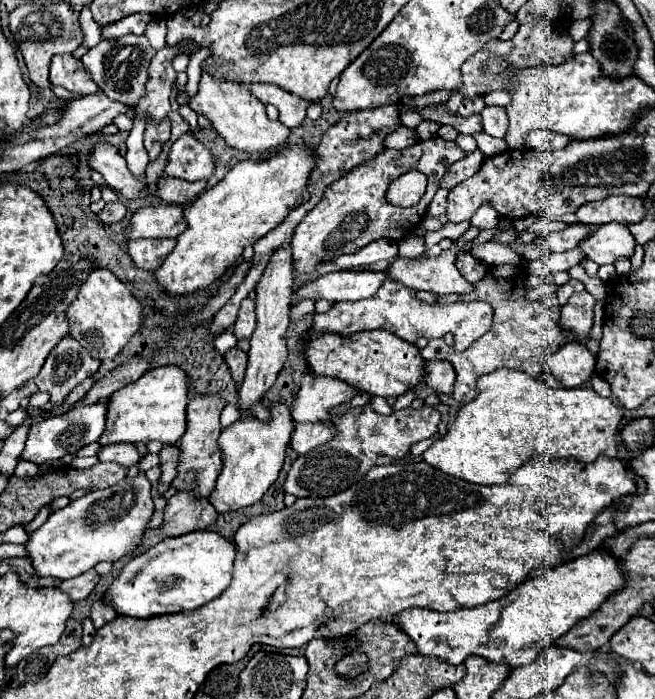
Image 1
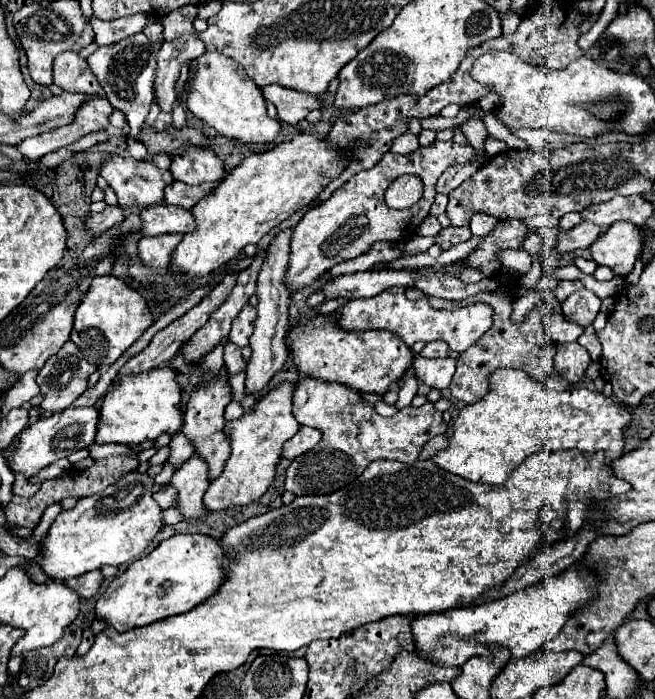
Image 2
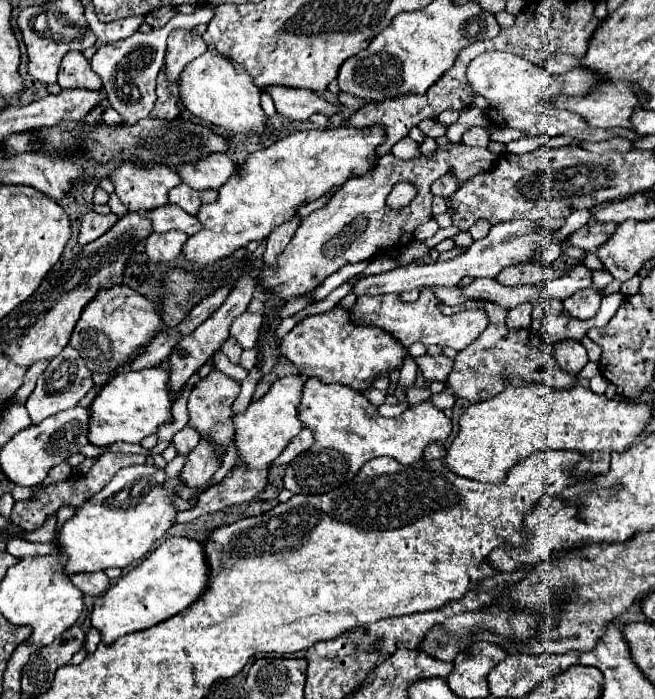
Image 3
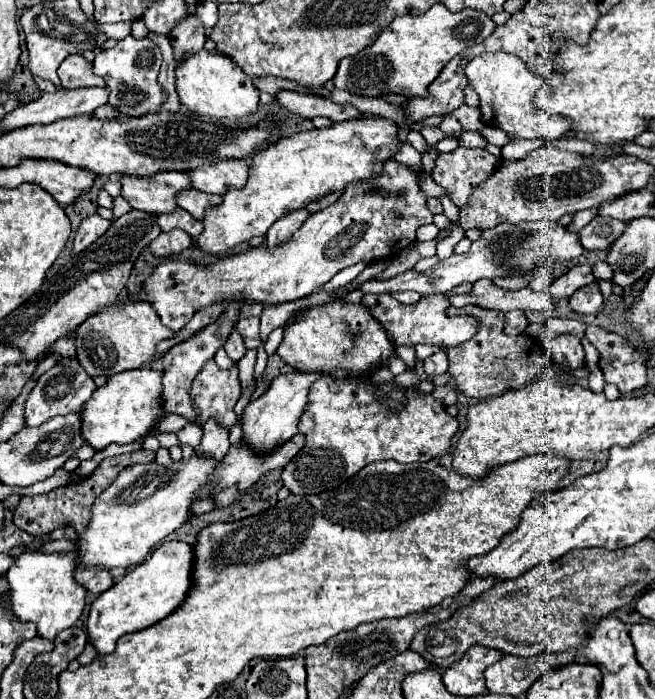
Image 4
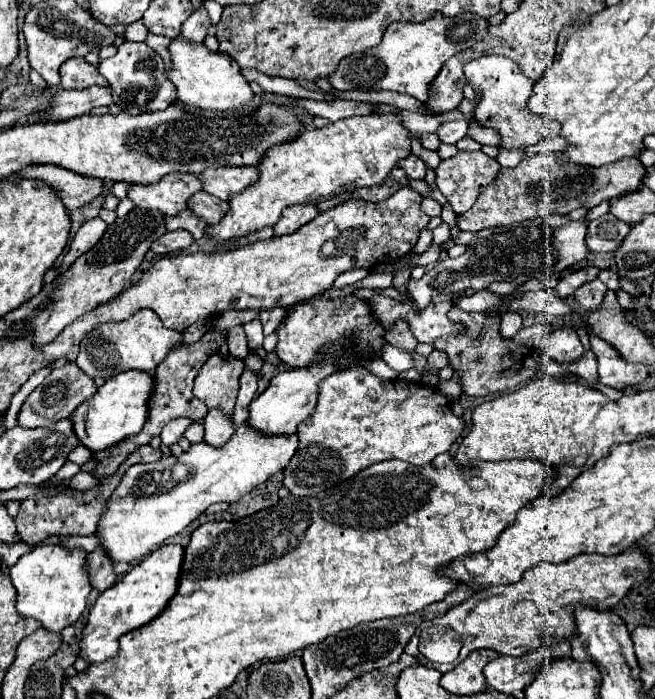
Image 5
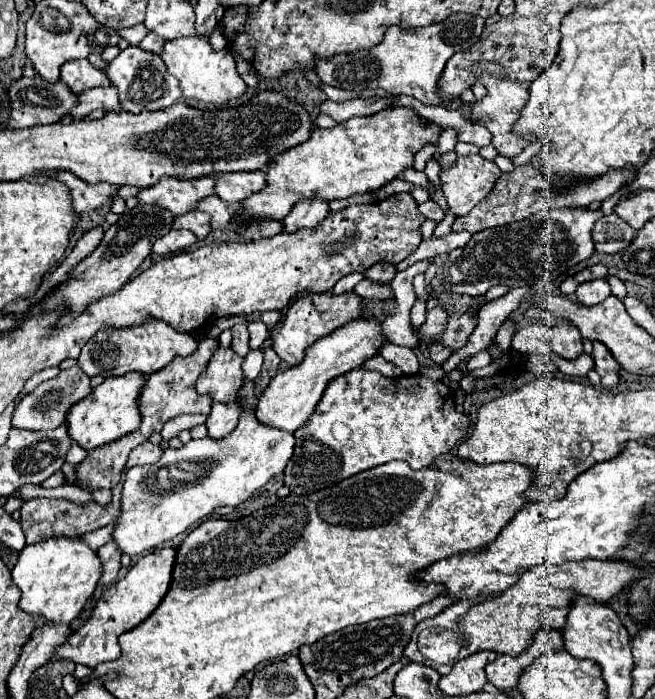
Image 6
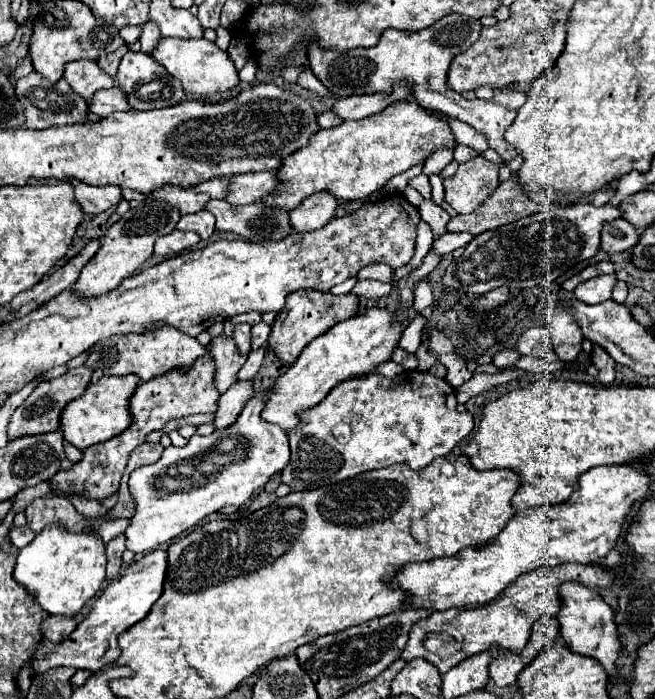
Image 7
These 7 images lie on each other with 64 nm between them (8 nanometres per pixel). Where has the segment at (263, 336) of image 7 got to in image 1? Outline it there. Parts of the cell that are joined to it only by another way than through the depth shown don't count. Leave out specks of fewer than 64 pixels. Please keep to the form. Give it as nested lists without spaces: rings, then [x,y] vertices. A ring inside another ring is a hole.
[[[244,298],[242,300],[242,306],[240,306],[240,312],[238,312],[238,318],[234,322],[234,334],[236,338],[248,338],[252,332],[254,332],[254,326],[256,326],[256,302],[252,298]]]

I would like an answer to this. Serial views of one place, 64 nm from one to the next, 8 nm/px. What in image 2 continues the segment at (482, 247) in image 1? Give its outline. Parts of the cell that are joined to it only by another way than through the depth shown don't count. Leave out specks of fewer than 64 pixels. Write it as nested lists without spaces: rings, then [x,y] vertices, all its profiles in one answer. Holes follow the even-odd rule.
[[[526,250],[520,252],[500,252],[500,264],[502,268],[512,268],[520,274],[526,274],[532,266],[532,256]]]

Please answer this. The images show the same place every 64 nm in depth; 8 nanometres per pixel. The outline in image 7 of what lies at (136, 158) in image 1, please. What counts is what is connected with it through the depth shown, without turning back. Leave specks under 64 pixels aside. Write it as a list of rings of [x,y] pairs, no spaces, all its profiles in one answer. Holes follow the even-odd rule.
[[[128,50],[124,54],[124,58],[120,60],[120,66],[118,66],[118,72],[114,76],[114,84],[122,88],[122,92],[126,94],[128,98],[128,104],[130,104],[130,110],[156,110],[156,108],[168,108],[168,106],[174,106],[178,102],[182,102],[182,86],[176,78],[172,78],[166,68],[152,60],[150,54],[146,52],[134,52],[134,50]]]

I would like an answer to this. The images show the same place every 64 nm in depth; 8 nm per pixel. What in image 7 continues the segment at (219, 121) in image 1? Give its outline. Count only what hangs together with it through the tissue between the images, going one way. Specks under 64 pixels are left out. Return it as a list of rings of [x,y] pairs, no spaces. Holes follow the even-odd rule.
[[[162,38],[152,56],[174,76],[182,82],[182,88],[190,96],[198,98],[210,98],[214,94],[226,94],[230,90],[236,90],[240,84],[238,70],[234,68],[234,62],[230,60],[228,52],[220,50],[214,42],[206,38]]]

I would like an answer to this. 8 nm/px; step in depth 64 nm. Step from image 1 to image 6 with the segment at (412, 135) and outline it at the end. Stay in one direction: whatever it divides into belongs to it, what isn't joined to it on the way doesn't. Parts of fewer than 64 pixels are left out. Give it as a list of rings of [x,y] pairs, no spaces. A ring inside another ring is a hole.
[[[406,168],[406,170],[402,172],[402,178],[408,180],[408,182],[412,182],[412,184],[416,184],[416,186],[422,186],[422,188],[428,186],[426,174],[420,172],[420,170],[416,170],[416,168]]]

